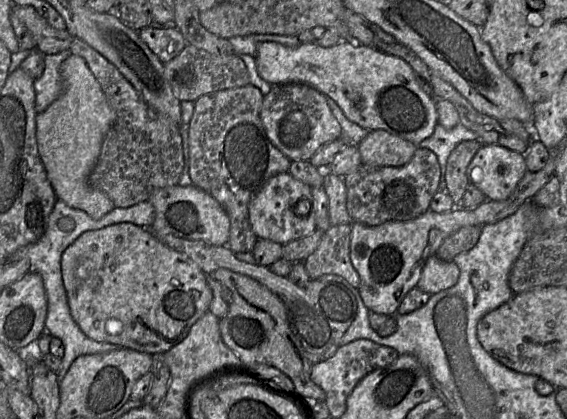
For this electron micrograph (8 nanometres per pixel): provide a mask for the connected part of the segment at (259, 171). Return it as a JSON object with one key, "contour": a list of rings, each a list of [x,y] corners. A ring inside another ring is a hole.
{"contour":[[[248,84],[199,97],[189,122],[189,176],[192,185],[210,194],[230,220],[226,246],[233,252],[252,252],[258,238],[249,223],[248,203],[267,181],[288,172],[291,160],[274,147],[264,130],[260,111],[264,96]]]}

